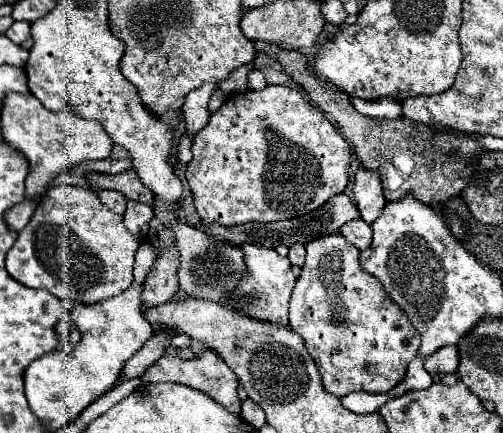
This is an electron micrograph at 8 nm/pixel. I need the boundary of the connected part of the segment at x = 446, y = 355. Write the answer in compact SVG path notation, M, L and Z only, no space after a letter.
M443 347L439 351L435 351L435 355L431 355L425 361L425 369L431 373L433 381L437 383L441 379L441 375L447 373L455 373L457 371L457 363L459 363L459 353L457 347Z

